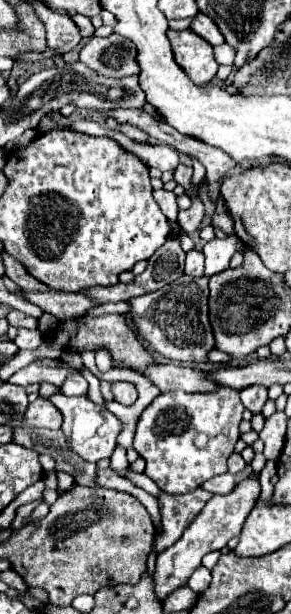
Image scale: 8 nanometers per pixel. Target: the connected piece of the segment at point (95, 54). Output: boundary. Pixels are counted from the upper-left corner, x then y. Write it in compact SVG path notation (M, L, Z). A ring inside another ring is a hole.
M110 34L108 38L92 36L80 50L80 62L100 76L124 78L138 74L134 44L118 34Z

